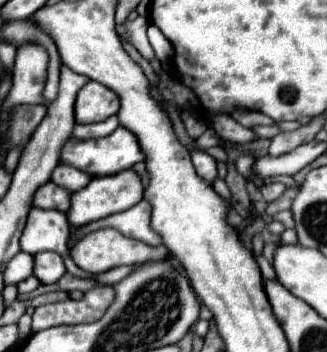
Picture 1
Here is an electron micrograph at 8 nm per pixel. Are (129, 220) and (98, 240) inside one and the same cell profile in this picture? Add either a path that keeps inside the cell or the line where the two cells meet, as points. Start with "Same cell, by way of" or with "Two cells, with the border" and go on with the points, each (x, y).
Two cells, with the border (76, 240), (92, 231), (104, 227), (113, 227), (128, 237), (143, 241), (146, 245), (163, 246)

